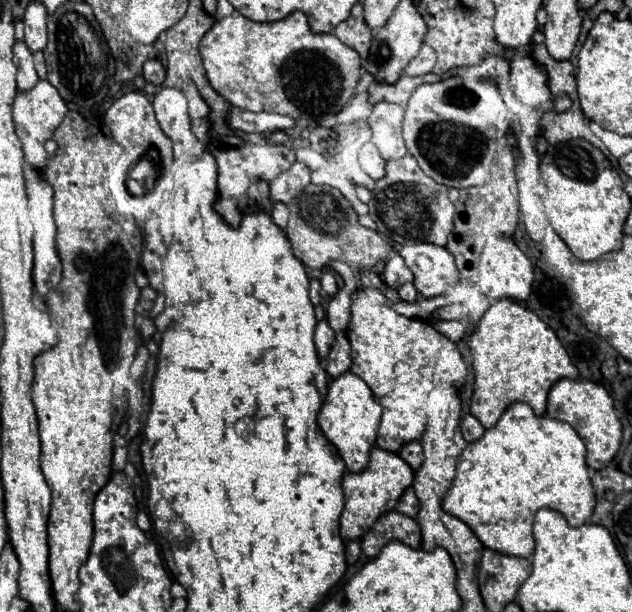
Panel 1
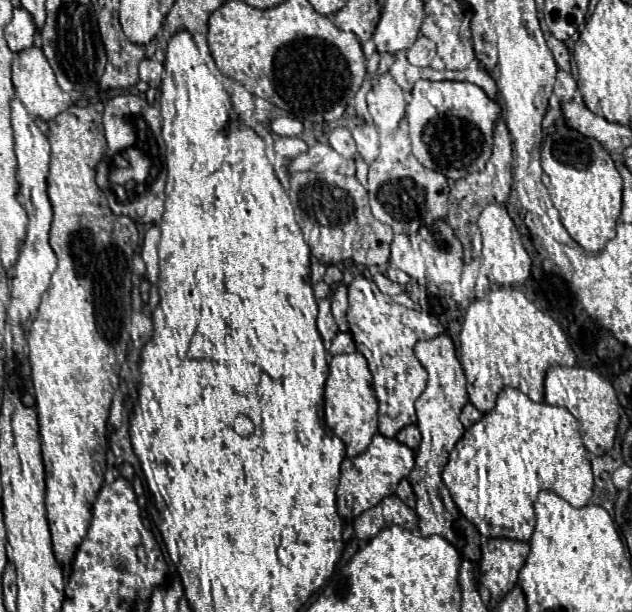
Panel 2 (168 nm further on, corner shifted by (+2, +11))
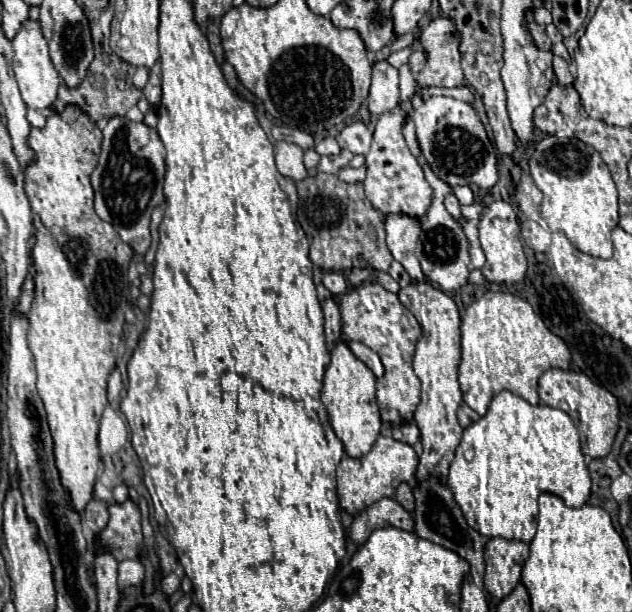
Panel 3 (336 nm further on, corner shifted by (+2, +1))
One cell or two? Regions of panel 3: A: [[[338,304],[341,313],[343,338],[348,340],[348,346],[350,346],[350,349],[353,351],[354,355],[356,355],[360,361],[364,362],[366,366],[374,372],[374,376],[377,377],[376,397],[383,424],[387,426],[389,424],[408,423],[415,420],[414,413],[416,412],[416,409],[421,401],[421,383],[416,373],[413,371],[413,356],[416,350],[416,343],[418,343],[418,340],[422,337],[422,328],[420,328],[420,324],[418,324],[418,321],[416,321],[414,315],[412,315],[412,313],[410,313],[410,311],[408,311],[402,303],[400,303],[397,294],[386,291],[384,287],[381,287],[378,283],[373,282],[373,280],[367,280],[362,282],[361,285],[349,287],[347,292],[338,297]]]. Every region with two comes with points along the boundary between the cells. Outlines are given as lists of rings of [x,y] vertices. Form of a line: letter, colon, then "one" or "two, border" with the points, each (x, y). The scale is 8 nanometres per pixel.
A: two, border (348, 340), (363, 342), (376, 353), (384, 369), (383, 375), (377, 378)

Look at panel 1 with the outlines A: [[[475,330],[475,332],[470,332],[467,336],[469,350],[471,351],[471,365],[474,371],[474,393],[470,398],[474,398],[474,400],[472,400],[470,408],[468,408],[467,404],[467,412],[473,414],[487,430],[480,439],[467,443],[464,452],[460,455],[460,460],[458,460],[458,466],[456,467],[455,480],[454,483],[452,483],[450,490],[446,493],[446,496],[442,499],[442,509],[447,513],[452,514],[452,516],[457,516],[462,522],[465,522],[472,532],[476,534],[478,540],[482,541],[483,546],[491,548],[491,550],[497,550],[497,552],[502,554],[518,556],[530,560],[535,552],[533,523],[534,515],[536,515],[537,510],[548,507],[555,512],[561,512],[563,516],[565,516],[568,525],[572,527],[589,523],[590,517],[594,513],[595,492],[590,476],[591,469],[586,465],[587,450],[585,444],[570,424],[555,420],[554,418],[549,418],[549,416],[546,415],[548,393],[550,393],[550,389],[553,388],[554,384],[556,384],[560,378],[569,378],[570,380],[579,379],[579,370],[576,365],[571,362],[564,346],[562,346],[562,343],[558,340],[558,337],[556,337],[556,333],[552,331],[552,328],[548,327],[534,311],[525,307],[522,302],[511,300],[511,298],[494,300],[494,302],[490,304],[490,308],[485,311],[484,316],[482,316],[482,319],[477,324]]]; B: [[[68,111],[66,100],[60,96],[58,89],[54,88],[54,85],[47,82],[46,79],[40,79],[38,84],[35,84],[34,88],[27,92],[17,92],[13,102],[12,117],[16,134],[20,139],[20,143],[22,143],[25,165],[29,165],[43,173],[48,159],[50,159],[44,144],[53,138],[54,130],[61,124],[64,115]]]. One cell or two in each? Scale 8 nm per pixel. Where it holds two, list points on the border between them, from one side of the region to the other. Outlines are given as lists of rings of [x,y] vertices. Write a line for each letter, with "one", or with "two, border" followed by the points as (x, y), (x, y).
A: two, border (545, 415), (537, 415), (526, 403), (516, 401), (492, 427), (487, 429)
B: one

